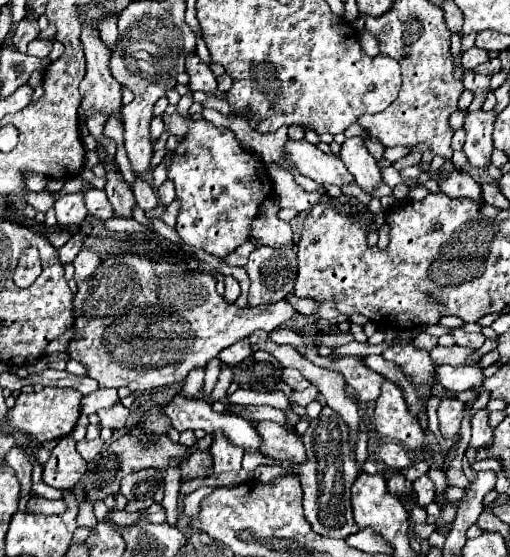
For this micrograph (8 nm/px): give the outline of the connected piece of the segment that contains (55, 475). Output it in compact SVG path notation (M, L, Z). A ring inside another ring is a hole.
M65 436L51 450L51 458L43 464L43 482L53 488L73 488L85 474L87 462L77 454L75 440Z

